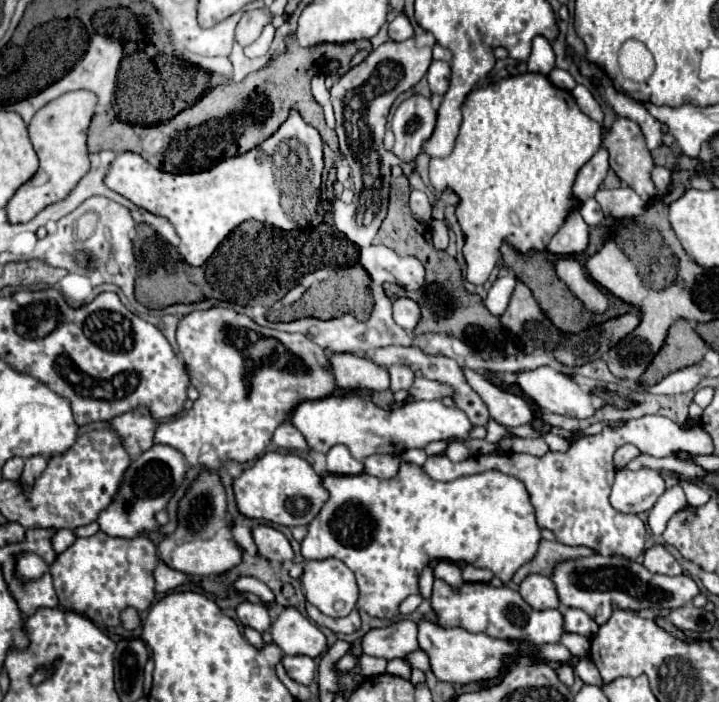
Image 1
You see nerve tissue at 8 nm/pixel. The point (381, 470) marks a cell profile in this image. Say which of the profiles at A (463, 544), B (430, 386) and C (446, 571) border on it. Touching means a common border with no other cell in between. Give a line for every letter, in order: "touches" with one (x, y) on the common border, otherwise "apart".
A: touches (383, 477)
B: apart
C: apart

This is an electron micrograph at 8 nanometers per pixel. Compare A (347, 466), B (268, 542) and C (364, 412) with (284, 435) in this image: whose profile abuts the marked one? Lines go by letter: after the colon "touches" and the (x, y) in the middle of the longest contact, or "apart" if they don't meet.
A: apart
B: apart
C: touches (300, 432)

